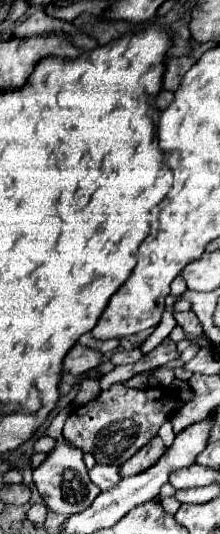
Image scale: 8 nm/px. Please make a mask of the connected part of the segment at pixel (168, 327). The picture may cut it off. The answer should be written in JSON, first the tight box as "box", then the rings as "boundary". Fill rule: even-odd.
{"box":[141,295,181,355],"boundary":[[[169,295],[166,297],[165,309],[162,313],[162,318],[159,325],[141,346],[143,355],[147,355],[147,353],[151,352],[155,347],[157,347],[157,345],[159,345],[166,337],[170,335],[174,327],[177,325],[173,317],[173,305],[179,299],[181,299],[181,296]]]}

